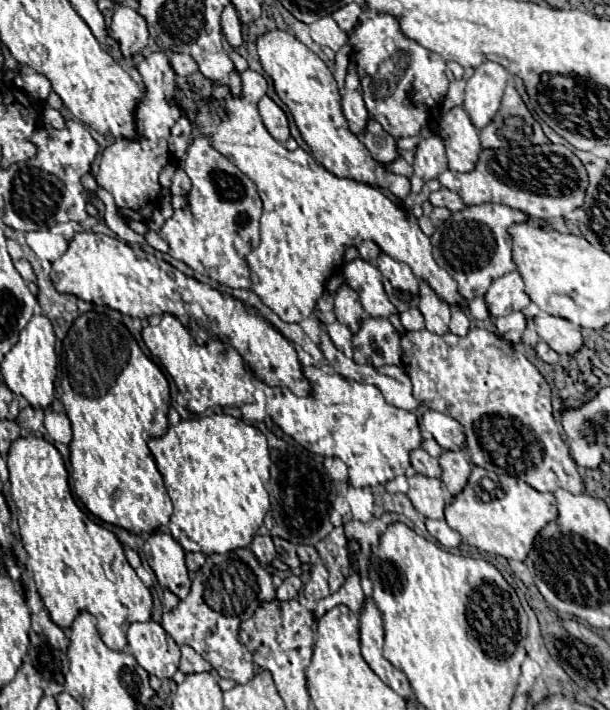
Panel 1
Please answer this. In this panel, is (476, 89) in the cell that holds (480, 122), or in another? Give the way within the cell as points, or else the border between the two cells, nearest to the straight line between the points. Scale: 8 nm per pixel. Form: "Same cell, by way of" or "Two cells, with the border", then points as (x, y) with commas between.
Same cell, by way of (478, 106)

